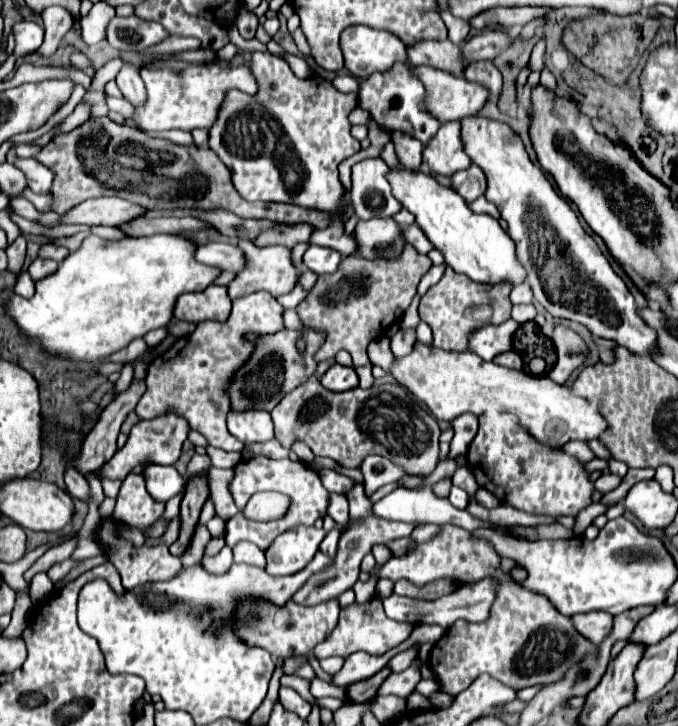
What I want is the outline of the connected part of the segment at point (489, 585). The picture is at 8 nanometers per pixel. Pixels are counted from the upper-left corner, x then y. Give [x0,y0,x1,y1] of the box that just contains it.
[382,580,494,630]

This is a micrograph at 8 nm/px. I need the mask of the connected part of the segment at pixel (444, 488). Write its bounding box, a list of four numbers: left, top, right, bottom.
[432,476,452,498]

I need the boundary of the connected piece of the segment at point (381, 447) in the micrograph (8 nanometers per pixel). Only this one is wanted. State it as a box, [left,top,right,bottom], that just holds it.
[272,376,438,476]

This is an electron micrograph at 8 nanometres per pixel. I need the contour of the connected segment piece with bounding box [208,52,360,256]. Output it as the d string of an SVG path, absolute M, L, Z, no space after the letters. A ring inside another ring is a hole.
M252 52L252 60L248 64L252 76L258 82L258 92L254 96L244 94L240 90L228 90L224 102L218 110L214 124L208 130L208 144L220 156L220 160L232 170L232 182L242 198L254 202L286 202L302 208L312 208L330 214L334 220L326 230L314 230L310 242L316 246L326 246L338 250L342 256L352 256L358 252L358 244L354 236L344 232L342 212L346 212L346 188L338 180L338 164L360 150L360 142L350 134L348 114L356 108L358 96L338 92L328 82L320 82L324 78L312 70L307 79L298 78L288 62L270 52Z

